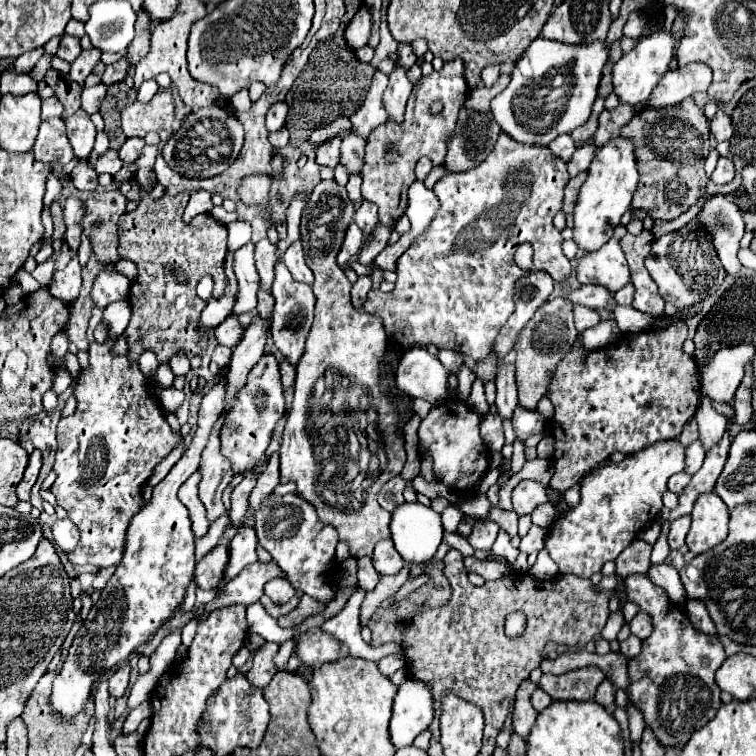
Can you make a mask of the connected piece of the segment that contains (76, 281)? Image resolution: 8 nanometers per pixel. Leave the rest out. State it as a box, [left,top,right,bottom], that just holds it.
[48,258,82,304]

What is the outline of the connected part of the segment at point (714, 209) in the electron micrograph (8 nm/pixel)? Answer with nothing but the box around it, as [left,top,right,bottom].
[698,196,744,274]

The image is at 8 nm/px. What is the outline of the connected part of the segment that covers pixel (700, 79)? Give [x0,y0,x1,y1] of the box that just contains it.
[646,64,712,106]

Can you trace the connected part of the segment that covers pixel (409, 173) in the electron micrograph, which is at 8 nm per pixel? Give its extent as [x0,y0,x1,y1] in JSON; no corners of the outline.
[362,58,468,226]

